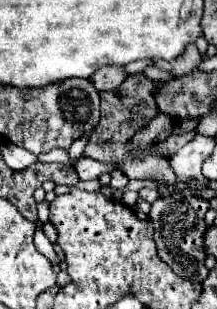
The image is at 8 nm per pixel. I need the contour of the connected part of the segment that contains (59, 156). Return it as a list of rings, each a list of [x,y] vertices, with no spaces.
[[[55,150],[55,152],[47,152],[47,156],[37,156],[39,162],[59,162],[59,164],[65,164],[65,166],[75,166],[75,162],[69,158],[69,152],[67,150]]]

